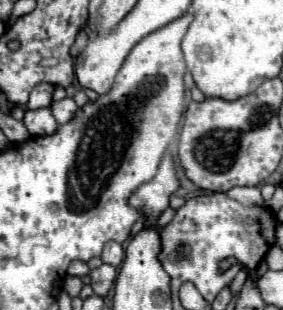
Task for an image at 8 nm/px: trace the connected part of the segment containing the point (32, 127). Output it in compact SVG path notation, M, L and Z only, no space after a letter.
M26 109L24 111L24 125L26 129L38 137L38 135L52 135L58 127L56 119L52 117L52 111L50 109Z

